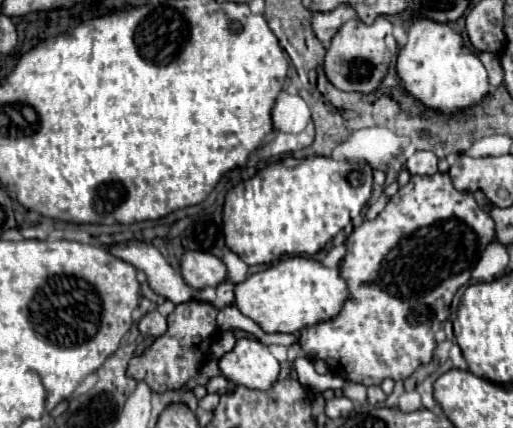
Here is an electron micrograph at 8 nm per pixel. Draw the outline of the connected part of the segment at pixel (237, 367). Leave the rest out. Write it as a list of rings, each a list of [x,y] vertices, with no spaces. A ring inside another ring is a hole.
[[[241,338],[231,352],[219,358],[219,370],[231,384],[265,390],[277,380],[279,362],[259,340]]]

